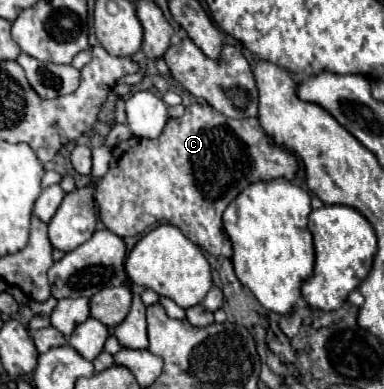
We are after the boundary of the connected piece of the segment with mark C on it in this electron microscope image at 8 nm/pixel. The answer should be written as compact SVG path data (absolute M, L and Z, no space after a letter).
M193 103L183 117L167 121L159 139L131 137L113 149L111 167L95 191L95 205L99 219L115 235L141 235L165 219L207 253L231 257L233 247L221 225L223 211L249 185L273 179L295 181L297 169L297 157L277 147L259 119L229 119L207 103Z

